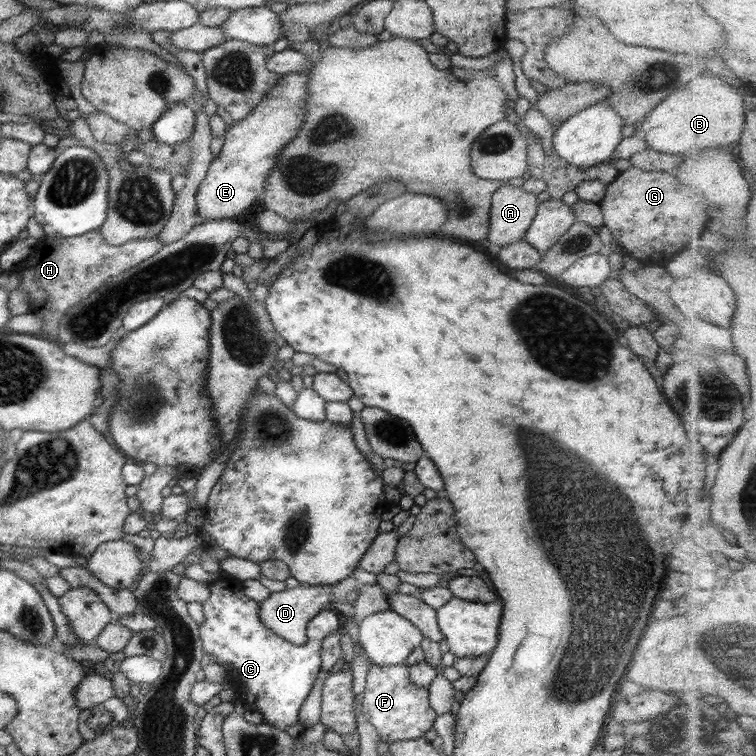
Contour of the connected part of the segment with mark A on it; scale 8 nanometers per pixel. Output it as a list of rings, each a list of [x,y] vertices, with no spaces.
[[[502,182],[490,200],[489,226],[485,242],[491,256],[499,247],[521,241],[535,216],[538,197],[521,187]]]

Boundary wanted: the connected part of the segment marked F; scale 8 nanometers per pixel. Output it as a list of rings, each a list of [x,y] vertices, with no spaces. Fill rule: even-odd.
[[[403,663],[393,666],[371,664],[361,696],[363,718],[375,728],[381,741],[386,743],[422,737],[431,728],[436,717],[428,703],[428,689],[409,681],[407,667]]]

